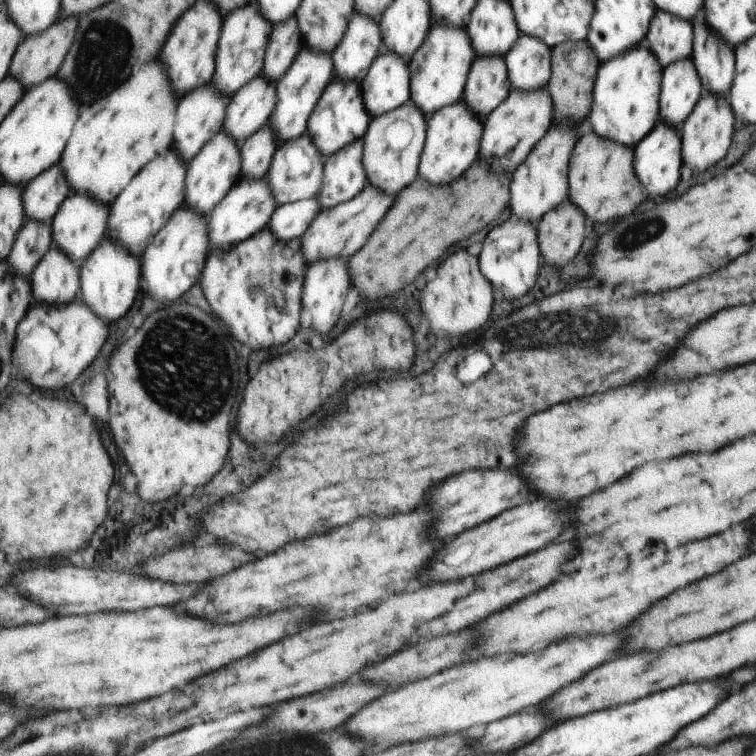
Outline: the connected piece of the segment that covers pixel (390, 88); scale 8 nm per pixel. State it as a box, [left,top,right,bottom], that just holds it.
[360,50,410,117]

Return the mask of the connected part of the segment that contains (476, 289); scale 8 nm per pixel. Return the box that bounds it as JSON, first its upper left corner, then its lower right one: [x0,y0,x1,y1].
[419,248,491,338]

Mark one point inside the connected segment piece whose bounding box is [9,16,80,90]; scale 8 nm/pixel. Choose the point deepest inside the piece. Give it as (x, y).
(39, 57)

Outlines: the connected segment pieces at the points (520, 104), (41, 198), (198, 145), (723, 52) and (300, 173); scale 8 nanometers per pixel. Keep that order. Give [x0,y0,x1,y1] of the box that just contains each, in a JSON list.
[[478,86,554,172],[25,164,73,222],[172,82,230,163],[690,12,734,94],[267,132,325,207]]

